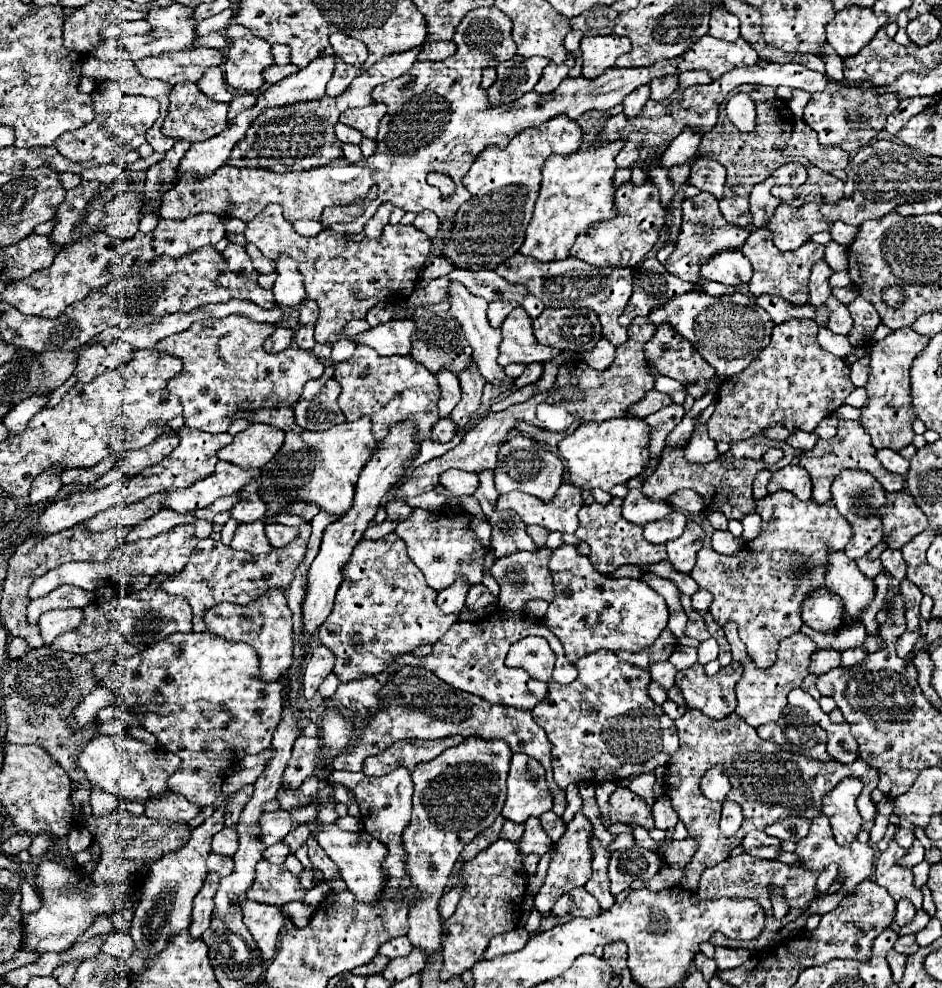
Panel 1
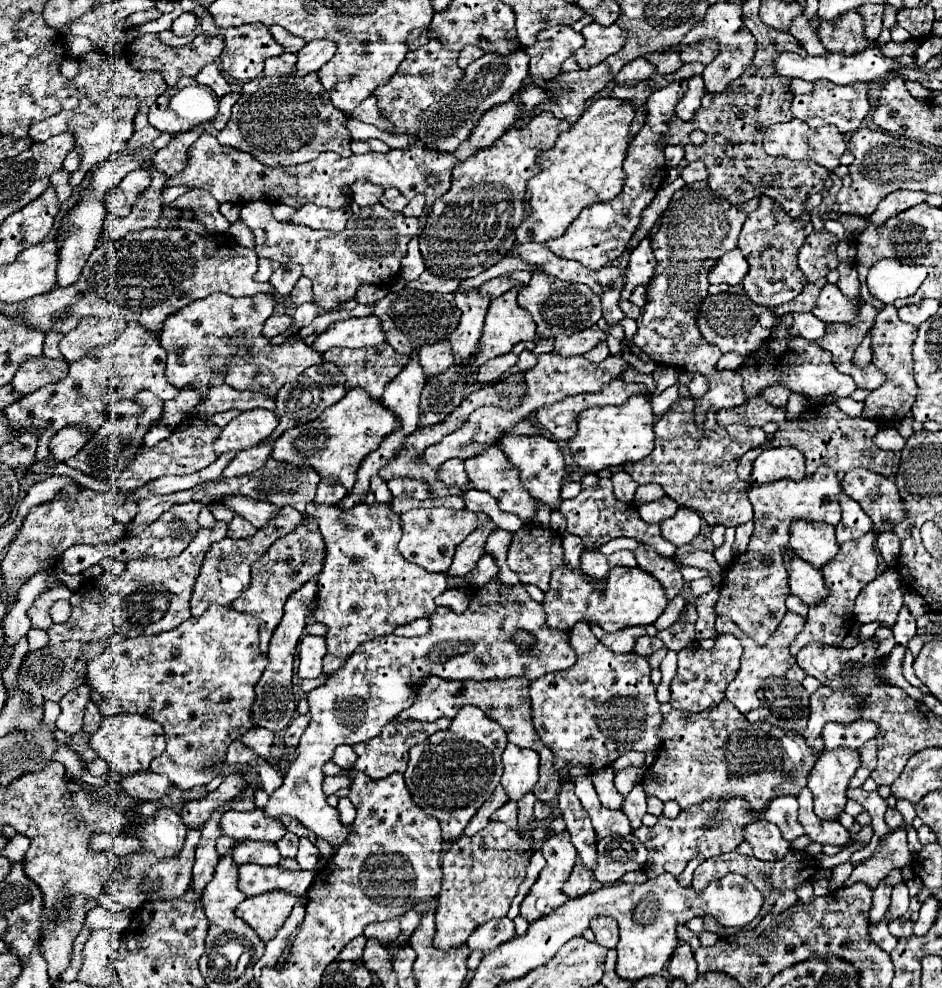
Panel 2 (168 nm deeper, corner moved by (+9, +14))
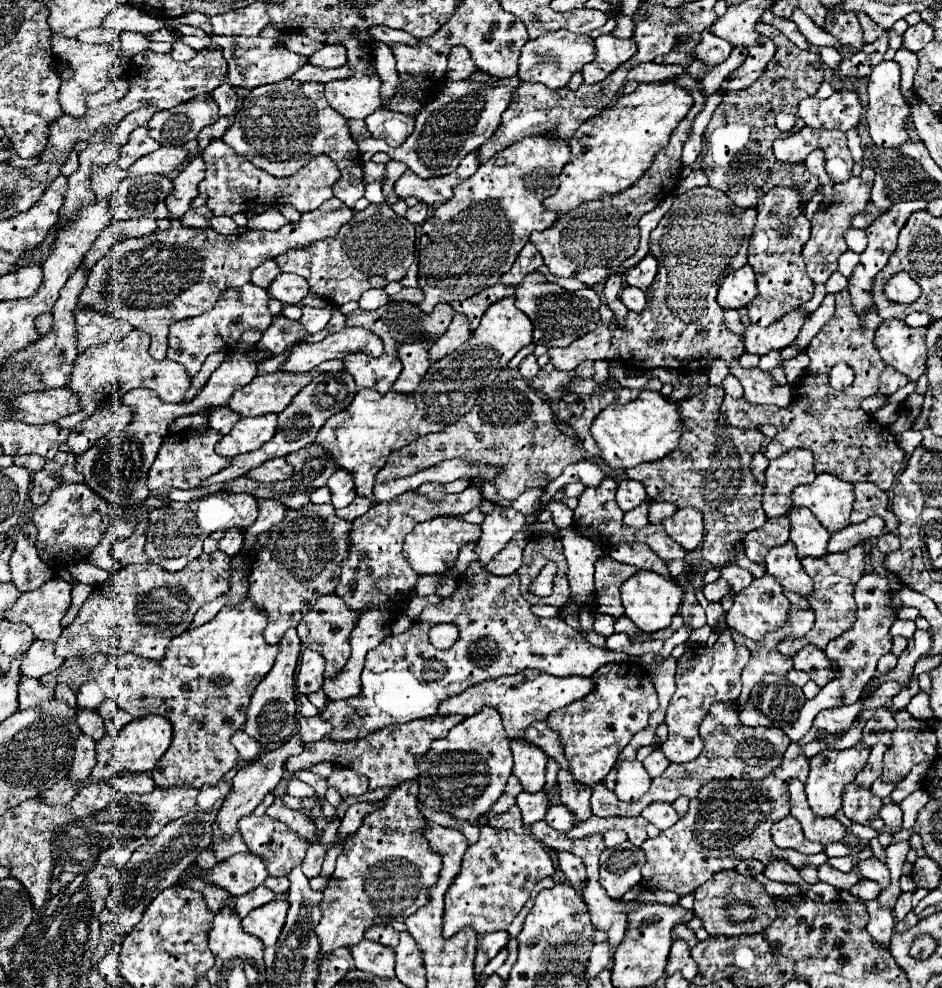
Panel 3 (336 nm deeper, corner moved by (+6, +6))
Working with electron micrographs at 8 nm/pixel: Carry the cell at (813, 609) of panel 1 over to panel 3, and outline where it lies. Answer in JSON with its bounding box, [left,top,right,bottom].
[765,542,811,596]

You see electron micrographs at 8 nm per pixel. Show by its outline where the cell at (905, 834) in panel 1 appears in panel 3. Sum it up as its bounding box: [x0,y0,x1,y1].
[879,804,903,832]

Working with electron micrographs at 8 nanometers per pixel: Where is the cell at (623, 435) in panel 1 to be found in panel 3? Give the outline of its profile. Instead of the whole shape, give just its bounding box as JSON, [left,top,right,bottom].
[591,390,681,470]

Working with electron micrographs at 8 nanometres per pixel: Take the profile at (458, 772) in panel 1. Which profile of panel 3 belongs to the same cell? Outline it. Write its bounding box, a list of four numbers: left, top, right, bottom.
[417,708,513,824]

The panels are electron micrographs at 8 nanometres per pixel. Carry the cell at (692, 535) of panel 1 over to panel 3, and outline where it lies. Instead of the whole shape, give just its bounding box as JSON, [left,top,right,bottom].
[663,508,703,552]

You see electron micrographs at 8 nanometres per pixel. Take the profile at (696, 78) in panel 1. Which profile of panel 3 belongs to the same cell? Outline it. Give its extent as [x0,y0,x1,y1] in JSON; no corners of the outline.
[693,30,733,66]

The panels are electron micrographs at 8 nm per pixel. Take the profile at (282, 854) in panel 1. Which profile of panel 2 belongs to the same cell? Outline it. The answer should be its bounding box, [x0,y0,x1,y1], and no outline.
[232,842,280,866]

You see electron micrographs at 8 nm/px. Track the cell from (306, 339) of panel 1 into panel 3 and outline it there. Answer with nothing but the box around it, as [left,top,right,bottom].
[299,304,333,332]

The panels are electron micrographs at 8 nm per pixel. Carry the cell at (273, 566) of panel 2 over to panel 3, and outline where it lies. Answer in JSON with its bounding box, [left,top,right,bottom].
[249,502,351,644]

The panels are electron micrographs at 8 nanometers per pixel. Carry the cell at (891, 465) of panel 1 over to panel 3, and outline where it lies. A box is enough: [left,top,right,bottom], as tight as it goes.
[897,430,921,454]

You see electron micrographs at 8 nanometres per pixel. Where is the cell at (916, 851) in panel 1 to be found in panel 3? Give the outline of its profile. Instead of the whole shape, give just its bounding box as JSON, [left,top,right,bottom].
[849,878,881,902]

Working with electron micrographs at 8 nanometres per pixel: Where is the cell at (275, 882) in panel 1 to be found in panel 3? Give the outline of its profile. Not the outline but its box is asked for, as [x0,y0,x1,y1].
[235,886,277,918]

